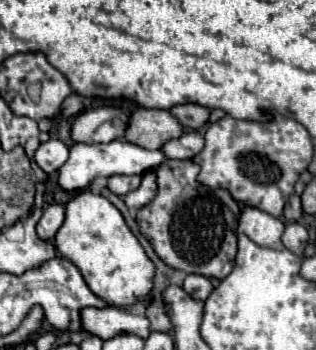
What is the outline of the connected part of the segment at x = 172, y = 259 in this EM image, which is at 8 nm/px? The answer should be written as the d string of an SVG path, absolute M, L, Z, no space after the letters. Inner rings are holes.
M164 161L156 169L156 197L138 211L136 223L166 265L208 279L224 279L232 271L236 257L240 205L226 189L210 189L198 183L198 173L194 161Z

